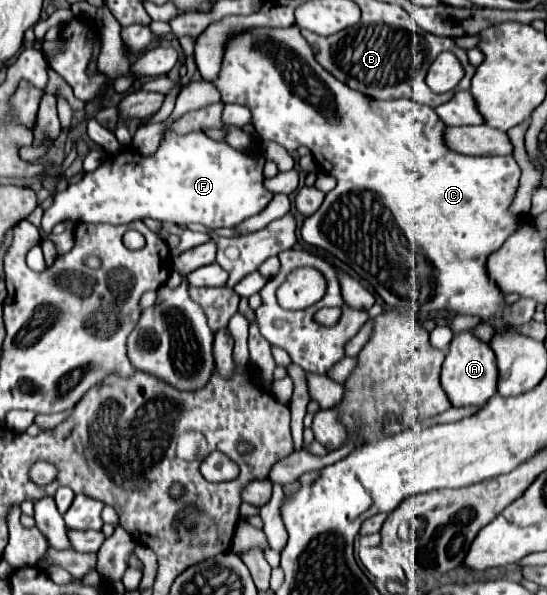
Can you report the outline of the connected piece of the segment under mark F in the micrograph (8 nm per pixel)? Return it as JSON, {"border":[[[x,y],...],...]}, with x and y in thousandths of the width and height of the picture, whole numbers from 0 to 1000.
{"border":[[[351,222],[340,229],[311,225],[293,239],[293,249],[285,252],[282,262],[260,262],[252,252],[234,245],[219,259],[194,266],[190,276],[172,289],[157,289],[143,309],[128,309],[117,323],[106,323],[95,346],[80,353],[77,383],[80,390],[91,390],[106,373],[117,370],[234,376],[241,370],[260,366],[282,366],[293,373],[314,373],[329,380],[362,373],[384,387],[410,380],[428,383],[453,370],[457,363],[475,360],[501,333],[497,323],[490,323],[479,309],[483,306],[479,279],[483,266],[457,269],[453,262],[442,262],[442,255],[424,252],[413,239],[384,235],[369,222]]]}

